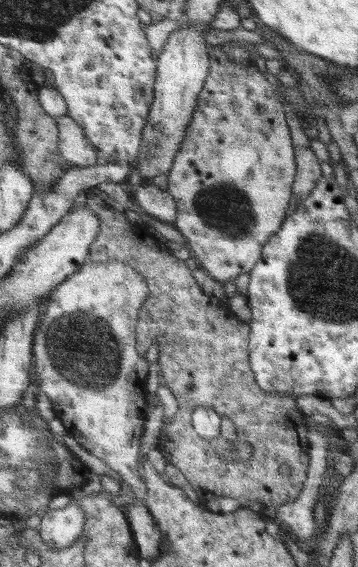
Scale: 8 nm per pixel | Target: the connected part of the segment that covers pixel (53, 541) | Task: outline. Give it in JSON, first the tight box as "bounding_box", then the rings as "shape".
{"bounding_box":[38,498,84,549],"shape":[[[76,498],[62,509],[48,510],[41,517],[38,526],[39,536],[47,547],[66,549],[70,547],[83,531],[84,512],[77,504]]]}

